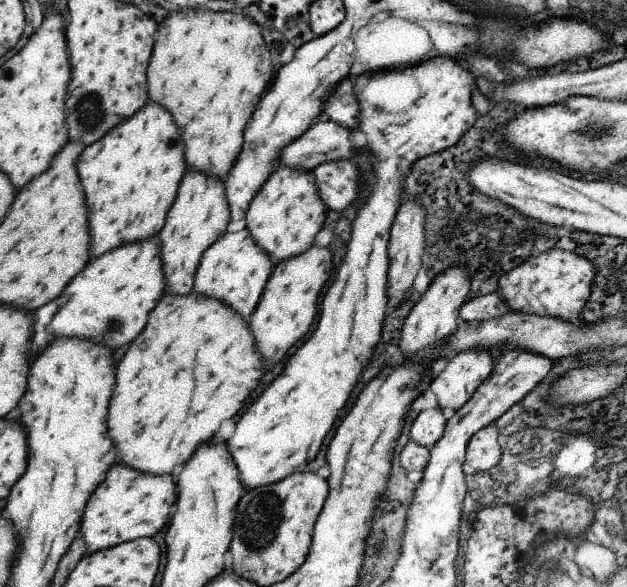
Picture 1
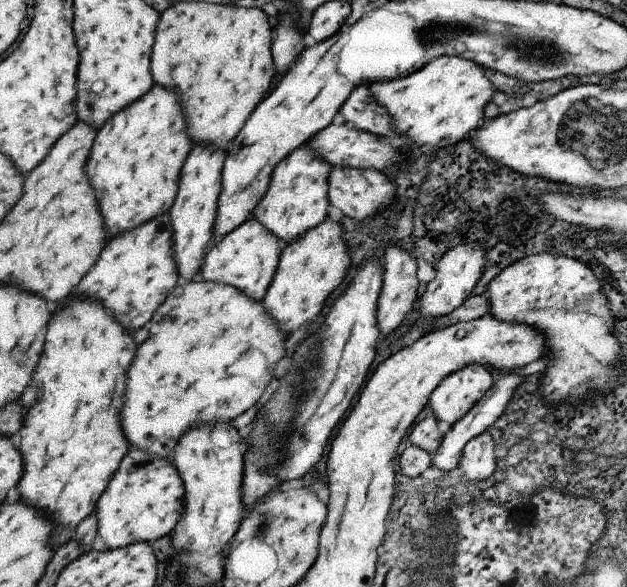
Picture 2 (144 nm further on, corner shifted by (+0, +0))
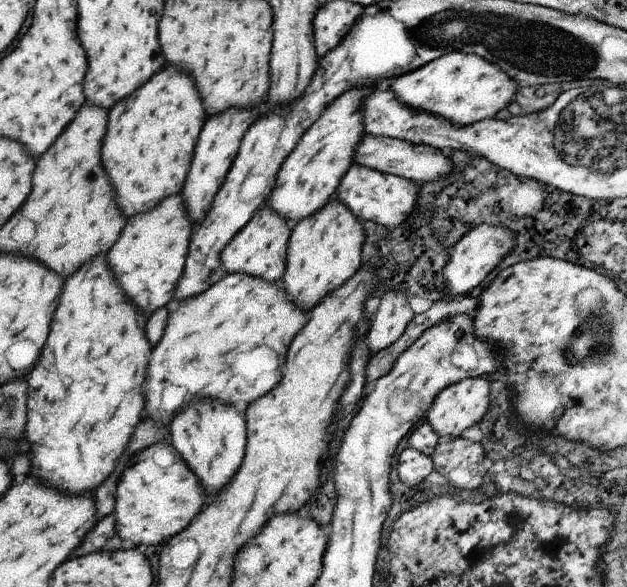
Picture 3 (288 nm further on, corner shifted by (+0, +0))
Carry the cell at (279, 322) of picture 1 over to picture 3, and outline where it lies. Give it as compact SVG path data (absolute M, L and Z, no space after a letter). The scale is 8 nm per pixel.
M337 198L329 200L313 216L299 220L293 228L289 240L289 258L287 268L281 278L281 288L301 304L301 308L313 308L329 290L335 292L337 286L343 286L359 270L359 250L363 244L363 228L357 222L357 216Z

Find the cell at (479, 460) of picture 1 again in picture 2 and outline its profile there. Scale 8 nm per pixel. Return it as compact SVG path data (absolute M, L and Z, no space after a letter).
M483 432L481 436L477 436L475 440L469 440L469 444L465 444L461 460L457 464L459 478L479 482L493 474L493 470L495 470L493 442L495 440L491 440L491 434Z

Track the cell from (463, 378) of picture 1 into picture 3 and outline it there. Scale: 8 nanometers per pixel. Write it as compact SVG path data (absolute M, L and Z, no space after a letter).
M481 376L481 378L469 378L469 380L461 380L457 384L451 384L449 388L445 388L435 400L433 406L427 412L427 422L431 424L431 428L437 432L437 436L451 436L453 440L459 436L465 436L465 432L469 428L475 428L489 412L489 376Z

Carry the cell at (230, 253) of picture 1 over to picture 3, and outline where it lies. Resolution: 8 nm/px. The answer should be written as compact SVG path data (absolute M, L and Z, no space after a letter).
M263 204L255 212L255 216L245 224L245 228L241 228L241 232L237 232L237 236L233 236L233 240L223 248L219 256L221 266L227 274L247 274L275 284L285 274L283 264L287 264L287 258L285 258L287 238L291 238L287 220L283 216L277 216L277 212L273 212L267 204Z

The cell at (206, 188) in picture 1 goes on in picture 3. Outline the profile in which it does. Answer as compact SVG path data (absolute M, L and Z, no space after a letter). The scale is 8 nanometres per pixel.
M227 108L225 112L221 114L215 114L215 116L209 116L205 118L203 122L203 130L201 130L201 138L195 146L195 152L193 152L193 160L191 160L191 170L189 170L189 180L185 180L185 188L181 190L181 196L183 200L187 198L187 208L189 208L189 218L193 222L193 226L201 224L201 220L205 220L217 192L221 190L223 182L225 182L225 176L229 174L229 168L233 166L237 154L239 154L239 146L243 142L243 136L245 132L253 126L257 116L251 116L251 110L247 108Z

